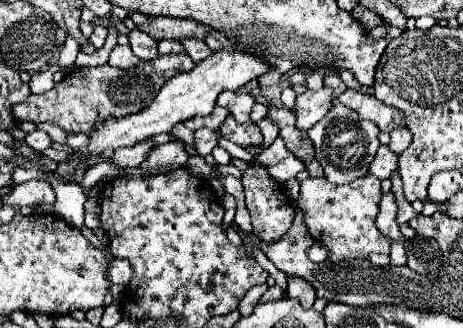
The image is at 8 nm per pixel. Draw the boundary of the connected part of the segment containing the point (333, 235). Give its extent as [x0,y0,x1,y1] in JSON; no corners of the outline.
[296,174,389,264]

